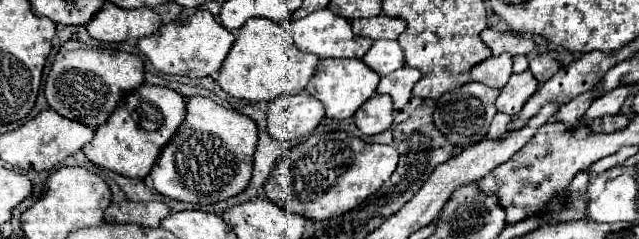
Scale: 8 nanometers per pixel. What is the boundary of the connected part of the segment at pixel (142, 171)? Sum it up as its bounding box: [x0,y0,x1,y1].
[82,83,186,179]

